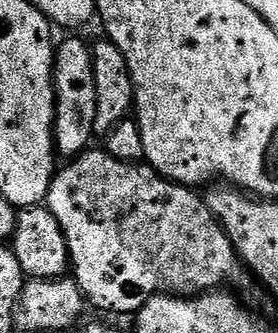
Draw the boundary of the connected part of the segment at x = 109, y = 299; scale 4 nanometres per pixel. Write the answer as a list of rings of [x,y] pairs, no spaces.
[[[88,149],[78,155],[74,160],[66,163],[67,167],[60,169],[56,173],[51,188],[47,193],[45,205],[47,209],[57,216],[57,222],[61,224],[67,236],[69,252],[71,253],[71,270],[75,285],[83,291],[84,298],[92,307],[99,310],[108,310],[111,314],[131,314],[134,315],[151,298],[160,294],[170,294],[172,296],[198,296],[208,292],[218,291],[235,273],[241,269],[241,259],[238,251],[235,250],[234,243],[231,242],[222,224],[213,216],[213,212],[208,208],[206,201],[202,197],[195,195],[196,191],[189,186],[181,186],[162,178],[152,166],[140,164],[139,162],[126,162],[117,160],[113,155],[107,153],[106,149]]]

